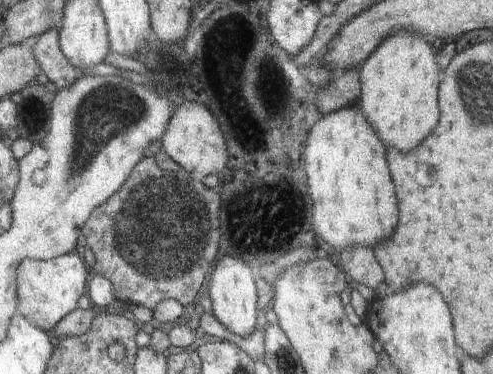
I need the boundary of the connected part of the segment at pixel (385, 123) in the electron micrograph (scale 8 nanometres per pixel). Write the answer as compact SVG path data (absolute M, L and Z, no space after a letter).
M401 31L387 37L359 67L361 95L358 107L387 148L393 147L401 153L413 151L437 127L437 75L442 73L435 61L437 48L437 43L429 43L421 35Z

